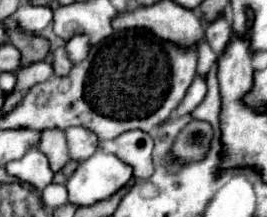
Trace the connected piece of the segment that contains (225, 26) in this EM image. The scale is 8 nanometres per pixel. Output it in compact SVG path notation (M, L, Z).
M220 17L206 27L206 41L216 55L222 55L226 51L230 39L232 39L232 27L226 17Z

